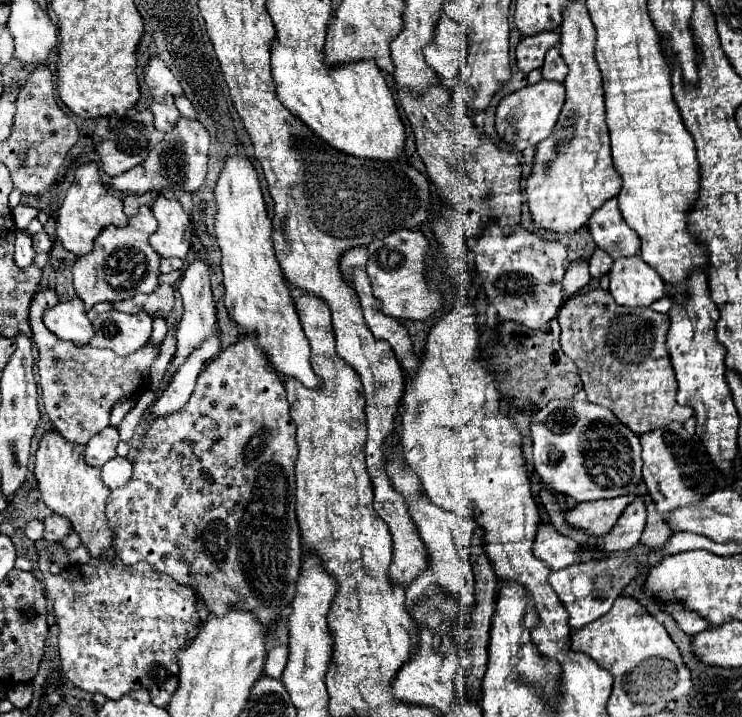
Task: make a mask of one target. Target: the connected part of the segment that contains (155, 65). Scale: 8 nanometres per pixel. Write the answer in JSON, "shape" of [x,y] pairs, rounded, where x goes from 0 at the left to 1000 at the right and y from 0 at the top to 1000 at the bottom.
{"shape":[[[204,81],[198,89],[195,114],[204,126],[204,134],[212,137],[212,142],[217,142],[217,137],[222,137],[222,131],[247,134],[247,123],[239,114],[239,109],[233,106],[233,100],[212,81]]]}

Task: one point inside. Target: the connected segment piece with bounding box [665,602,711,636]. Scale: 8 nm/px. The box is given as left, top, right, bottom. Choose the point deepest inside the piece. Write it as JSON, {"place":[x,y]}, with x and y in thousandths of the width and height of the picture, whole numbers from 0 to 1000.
{"place":[927,866]}

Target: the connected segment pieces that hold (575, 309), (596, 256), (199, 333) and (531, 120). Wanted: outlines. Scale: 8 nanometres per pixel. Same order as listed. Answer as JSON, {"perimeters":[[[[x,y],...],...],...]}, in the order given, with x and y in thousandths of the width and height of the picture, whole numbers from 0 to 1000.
{"perimeters":[[[[807,402],[764,416],[764,421],[753,432],[751,446],[756,452],[756,485],[778,508],[794,561],[818,566],[856,605],[899,594],[907,586],[923,589],[934,580],[934,569],[915,566],[910,558],[912,530],[907,522],[902,491],[896,485],[896,466],[902,457],[899,438],[880,435],[877,430],[850,430],[829,424],[826,413],[818,404]]],[[[805,346],[805,349],[799,351],[796,363],[794,363],[794,379],[796,379],[796,385],[810,388],[813,382],[818,382],[818,379],[821,379],[823,368],[826,368],[826,363],[821,360],[821,354],[815,354],[813,349],[807,349],[807,346]]],[[[268,354],[268,360],[255,368],[255,374],[249,377],[244,393],[241,393],[241,407],[244,407],[244,416],[247,416],[247,444],[244,444],[244,452],[239,457],[239,491],[230,502],[230,513],[233,519],[239,519],[249,505],[252,499],[257,497],[257,491],[263,485],[268,485],[279,471],[284,469],[292,469],[295,466],[295,446],[292,446],[292,430],[290,430],[290,416],[287,416],[287,407],[284,407],[284,396],[282,396],[282,379],[279,379],[279,368],[274,365],[274,354]]],[[[729,112],[724,117],[713,117],[697,128],[683,131],[673,142],[667,156],[667,181],[675,195],[681,195],[686,204],[697,209],[708,209],[710,204],[724,204],[745,184],[751,165],[759,153],[759,145],[761,145],[761,123],[756,114]]]]}

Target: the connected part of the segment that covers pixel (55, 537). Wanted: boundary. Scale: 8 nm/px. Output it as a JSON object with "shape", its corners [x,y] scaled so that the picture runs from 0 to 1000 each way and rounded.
{"shape":[[[77,717],[61,722],[61,748],[58,750],[63,756],[80,756],[80,753],[90,750],[96,742],[98,742],[98,736],[93,734],[90,722],[77,720]]]}

